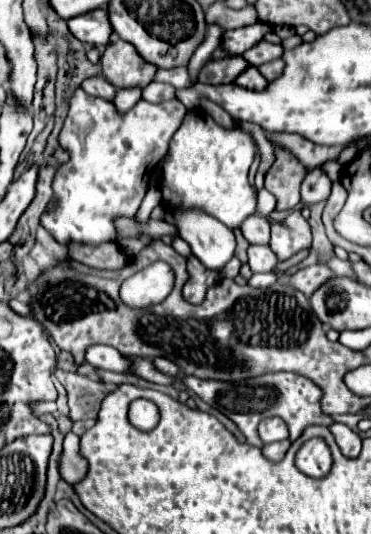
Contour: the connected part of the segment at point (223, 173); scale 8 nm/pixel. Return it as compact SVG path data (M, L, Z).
M192 108L170 140L160 178L162 198L170 208L202 208L236 230L246 216L256 212L256 192L248 178L254 158L256 142L248 132L238 126L224 128L202 108Z

